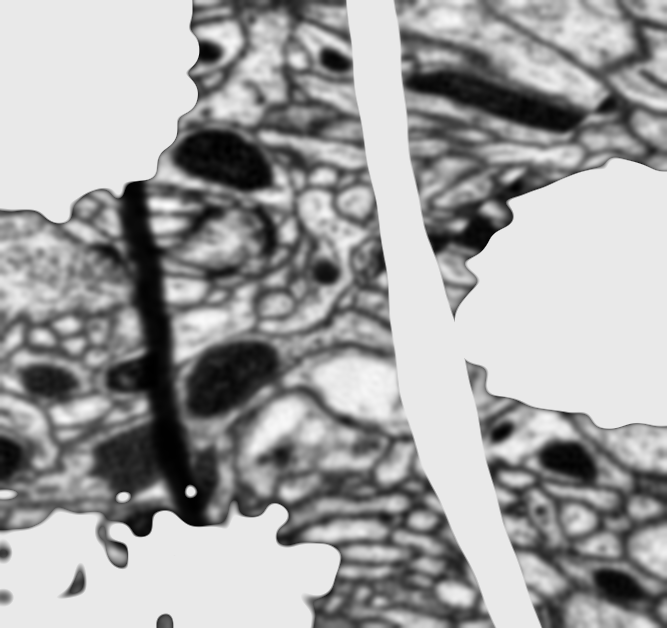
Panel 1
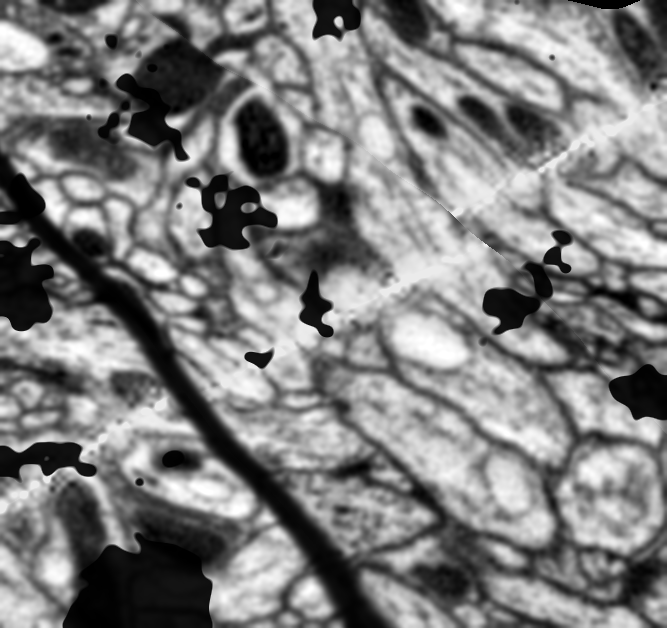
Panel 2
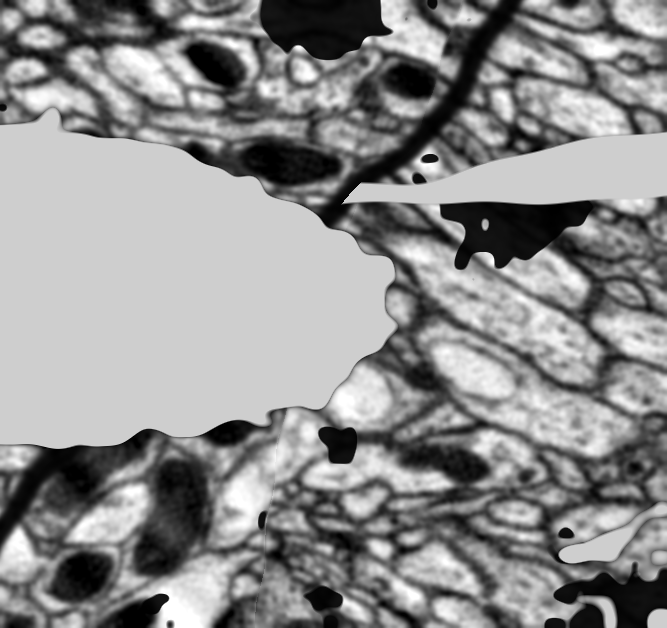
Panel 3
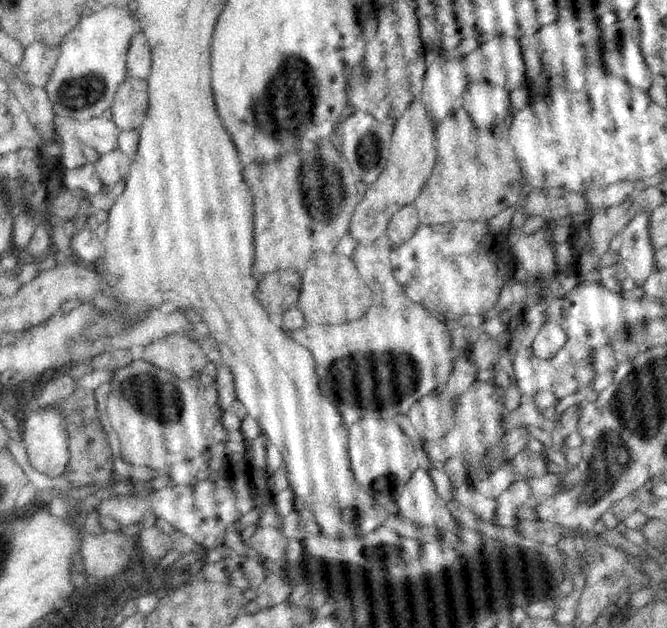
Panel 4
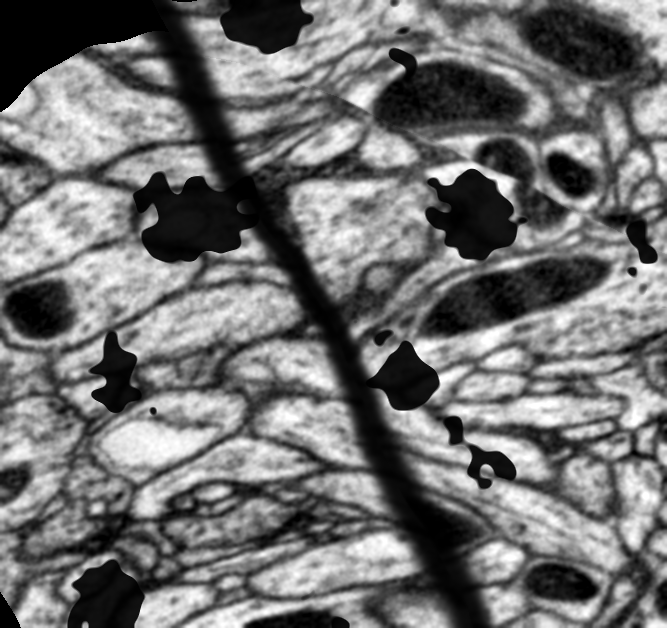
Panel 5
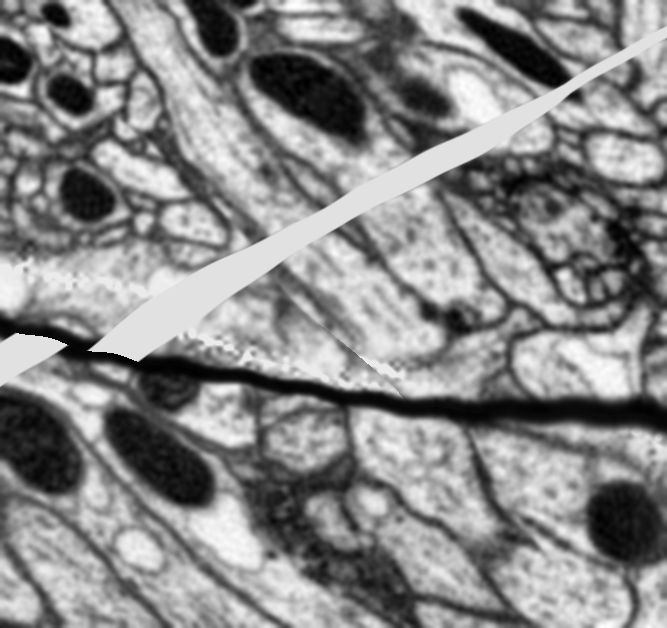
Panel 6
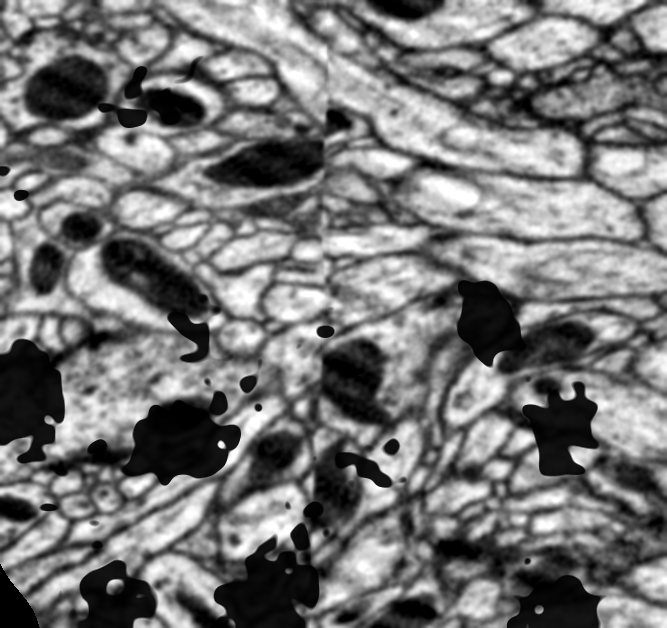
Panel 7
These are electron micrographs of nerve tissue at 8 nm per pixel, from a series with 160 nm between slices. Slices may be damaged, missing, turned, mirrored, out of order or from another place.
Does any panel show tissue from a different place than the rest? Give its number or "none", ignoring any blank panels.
4

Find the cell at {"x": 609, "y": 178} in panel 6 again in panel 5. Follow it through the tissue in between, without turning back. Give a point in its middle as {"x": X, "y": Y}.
{"x": 157, "y": 609}

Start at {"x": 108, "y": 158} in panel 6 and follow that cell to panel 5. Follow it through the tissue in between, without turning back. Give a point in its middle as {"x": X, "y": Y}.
{"x": 548, "y": 412}

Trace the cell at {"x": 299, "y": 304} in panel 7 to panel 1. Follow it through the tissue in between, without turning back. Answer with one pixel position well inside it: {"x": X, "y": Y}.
{"x": 274, "y": 306}

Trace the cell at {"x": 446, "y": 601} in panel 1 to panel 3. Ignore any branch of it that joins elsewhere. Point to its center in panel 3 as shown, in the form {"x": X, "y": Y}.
{"x": 464, "y": 613}

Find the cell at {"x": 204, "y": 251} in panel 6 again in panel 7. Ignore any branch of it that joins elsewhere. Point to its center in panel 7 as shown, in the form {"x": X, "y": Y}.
{"x": 243, "y": 339}

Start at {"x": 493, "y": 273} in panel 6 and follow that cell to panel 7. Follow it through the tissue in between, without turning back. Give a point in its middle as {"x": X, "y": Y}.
{"x": 634, "y": 173}

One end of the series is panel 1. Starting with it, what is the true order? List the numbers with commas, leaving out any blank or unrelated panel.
1, 3, 7, 2, 5, 6

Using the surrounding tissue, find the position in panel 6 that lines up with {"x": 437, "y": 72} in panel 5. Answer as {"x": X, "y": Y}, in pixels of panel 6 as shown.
{"x": 155, "y": 484}

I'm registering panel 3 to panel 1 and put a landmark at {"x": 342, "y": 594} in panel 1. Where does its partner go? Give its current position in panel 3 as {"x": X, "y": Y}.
{"x": 349, "y": 589}

